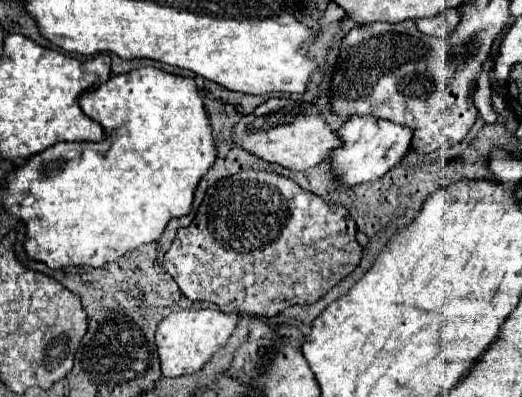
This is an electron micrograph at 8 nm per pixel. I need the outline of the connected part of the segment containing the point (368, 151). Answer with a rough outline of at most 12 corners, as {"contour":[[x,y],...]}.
{"contour":[[351,116],[331,152],[347,186],[389,172],[411,148],[413,130]]}

